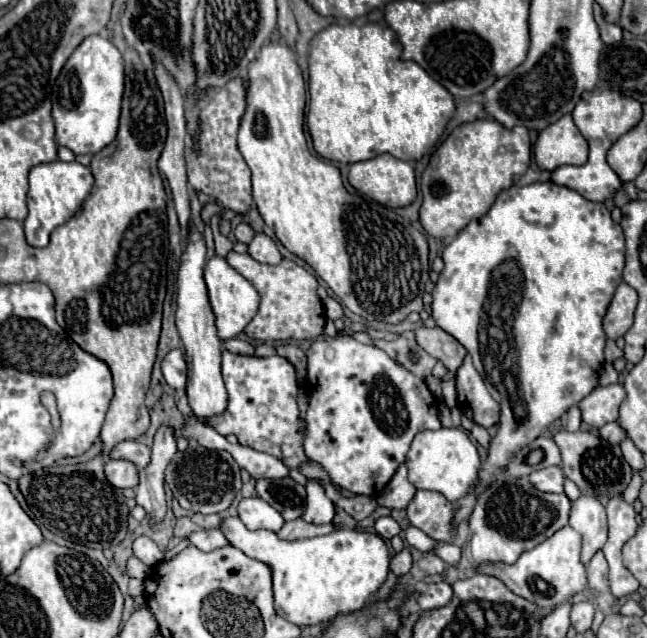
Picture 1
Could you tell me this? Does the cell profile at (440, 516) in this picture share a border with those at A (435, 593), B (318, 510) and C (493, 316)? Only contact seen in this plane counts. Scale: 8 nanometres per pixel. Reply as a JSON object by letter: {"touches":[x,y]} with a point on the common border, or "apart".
{"A":"apart","B":"apart","C":{"touches":[452,518]}}

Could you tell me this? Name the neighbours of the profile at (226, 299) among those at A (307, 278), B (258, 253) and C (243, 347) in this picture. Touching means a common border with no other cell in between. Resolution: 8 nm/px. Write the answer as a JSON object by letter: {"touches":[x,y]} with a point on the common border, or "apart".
{"A":{"touches":[252,285]},"B":"apart","C":{"touches":[232,337]}}

